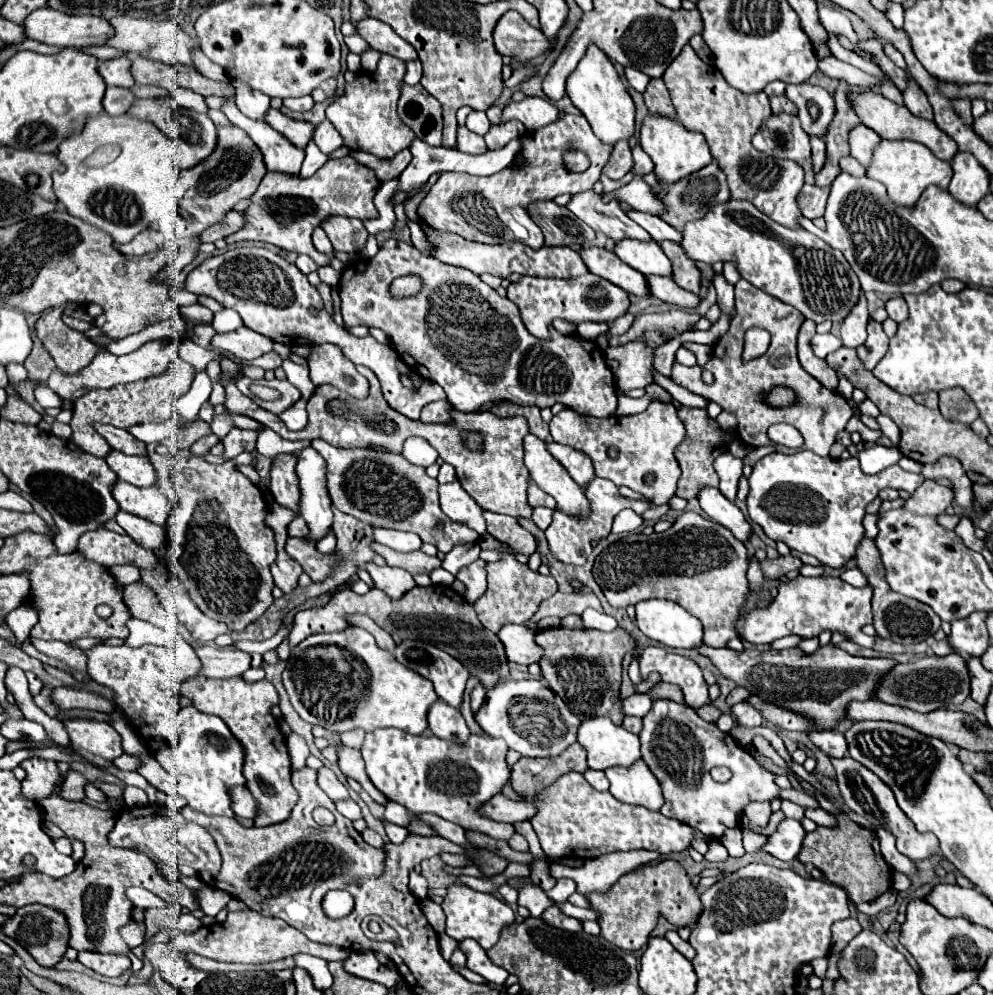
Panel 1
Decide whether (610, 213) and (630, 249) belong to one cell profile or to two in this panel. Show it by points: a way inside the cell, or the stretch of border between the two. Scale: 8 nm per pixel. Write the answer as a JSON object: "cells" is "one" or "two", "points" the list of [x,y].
{"cells":"two","points":[[616,242],[620,242],[626,239],[637,239],[638,241],[653,240]]}

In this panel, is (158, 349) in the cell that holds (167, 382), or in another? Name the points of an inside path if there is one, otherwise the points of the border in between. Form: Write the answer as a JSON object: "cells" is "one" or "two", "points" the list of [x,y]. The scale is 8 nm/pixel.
{"cells":"two","points":[[88,394],[93,390],[113,389],[121,384],[160,376],[165,370],[169,369],[169,366],[176,359],[180,358]]}

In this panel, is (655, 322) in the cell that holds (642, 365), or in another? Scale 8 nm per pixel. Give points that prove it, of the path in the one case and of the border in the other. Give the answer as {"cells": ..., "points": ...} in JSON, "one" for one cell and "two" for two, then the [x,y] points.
{"cells":"two","points":[[609,346],[617,347],[620,345],[625,345],[627,342],[630,341],[640,340],[645,341],[645,344],[651,345],[653,348],[655,348]]}

